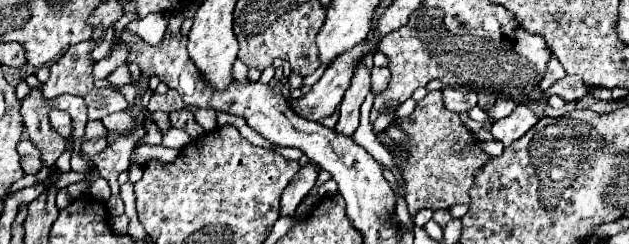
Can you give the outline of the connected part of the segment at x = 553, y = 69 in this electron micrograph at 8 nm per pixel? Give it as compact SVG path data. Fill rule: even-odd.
M552 58L550 62L548 62L548 70L546 70L546 76L542 78L542 82L540 82L540 88L542 88L542 92L546 92L554 82L558 82L560 78L564 78L566 76L566 72L564 72L564 68L562 68L562 64L556 60L556 58Z

